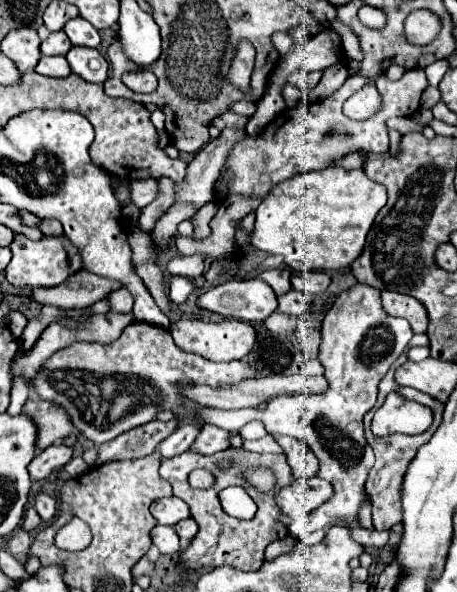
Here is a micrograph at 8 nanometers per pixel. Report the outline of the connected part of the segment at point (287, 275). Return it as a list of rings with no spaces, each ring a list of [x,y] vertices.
[[[287,268],[281,270],[265,270],[261,278],[275,290],[277,296],[287,294],[291,290],[291,272]]]

